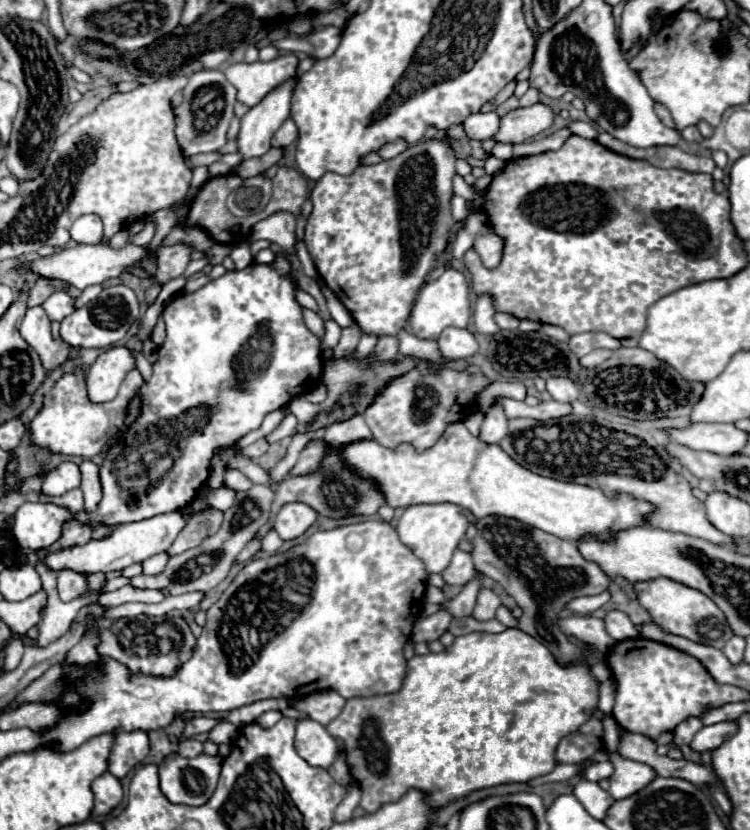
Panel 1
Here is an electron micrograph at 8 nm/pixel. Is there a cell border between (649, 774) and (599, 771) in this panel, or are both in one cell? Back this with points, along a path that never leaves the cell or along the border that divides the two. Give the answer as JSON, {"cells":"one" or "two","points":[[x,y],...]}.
{"cells":"two","points":[[606,758],[610,760],[614,767],[614,773],[613,775],[611,775],[611,777],[609,777],[609,780]]}

